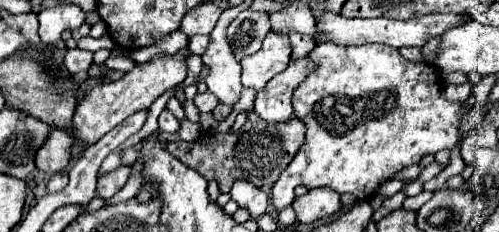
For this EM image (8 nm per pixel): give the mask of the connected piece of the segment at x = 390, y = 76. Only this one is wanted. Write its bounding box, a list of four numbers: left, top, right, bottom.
[271,43,469,211]

